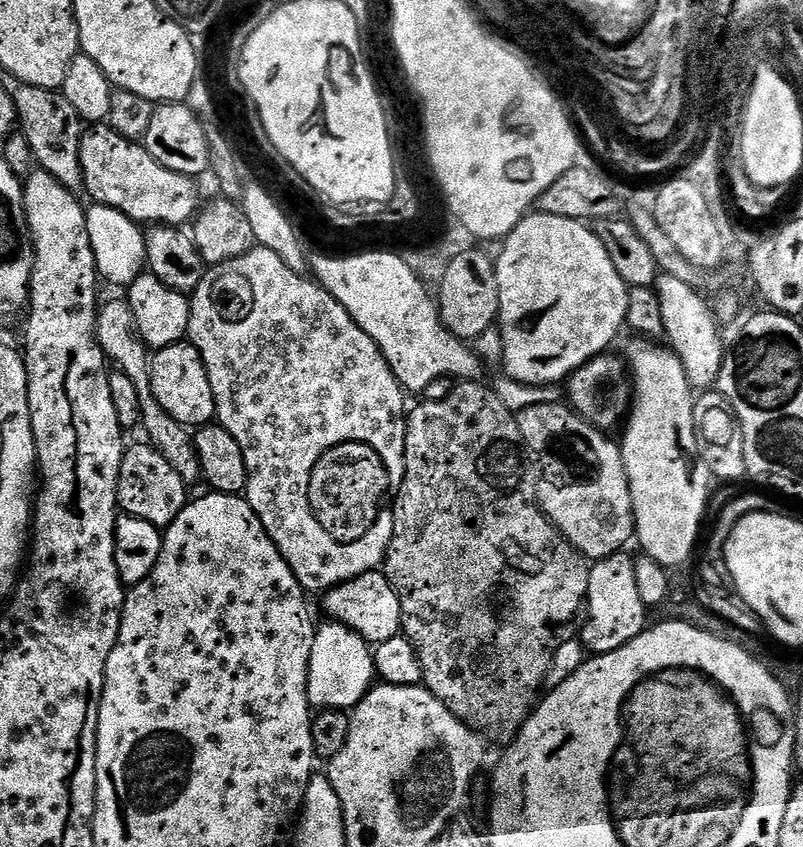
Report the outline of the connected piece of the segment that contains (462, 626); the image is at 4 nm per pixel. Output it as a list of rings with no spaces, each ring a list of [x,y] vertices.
[[[484,382],[457,383],[446,398],[420,402],[413,412],[411,409],[407,413],[406,419],[408,429],[404,447],[404,481],[400,493],[396,495],[394,534],[388,553],[384,555],[382,571],[390,586],[394,586],[394,590],[400,593],[402,632],[418,654],[418,662],[424,671],[423,687],[434,693],[463,724],[475,728],[481,734],[497,736],[498,739],[504,740],[503,742],[511,742],[515,740],[520,727],[531,716],[538,703],[540,687],[545,687],[550,662],[558,646],[573,639],[572,623],[579,612],[581,615],[586,604],[590,564],[583,553],[564,537],[540,508],[536,497],[537,469],[526,455],[517,417],[505,406],[502,398],[498,398],[495,387],[488,385],[487,388]]]

